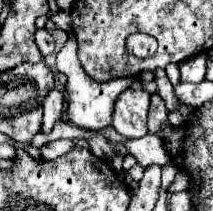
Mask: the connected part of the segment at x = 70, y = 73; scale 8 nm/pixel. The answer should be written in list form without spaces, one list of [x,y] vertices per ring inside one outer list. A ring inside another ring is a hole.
[[[70,37],[68,43],[62,47],[62,51],[58,53],[58,59],[56,59],[58,71],[68,77],[68,81],[66,81],[66,115],[68,115],[68,121],[72,125],[76,125],[76,127],[90,129],[90,131],[100,131],[100,129],[104,129],[104,127],[110,125],[112,111],[114,111],[114,99],[118,99],[118,95],[124,89],[130,87],[132,79],[130,77],[122,77],[122,79],[106,81],[106,83],[96,83],[82,69],[80,61],[78,61],[78,55],[76,55],[76,49],[78,49],[76,39]]]

